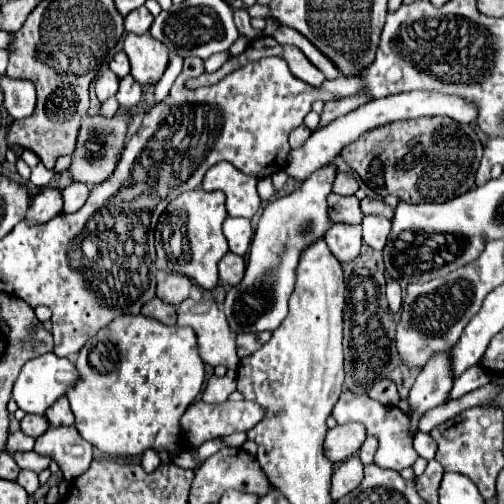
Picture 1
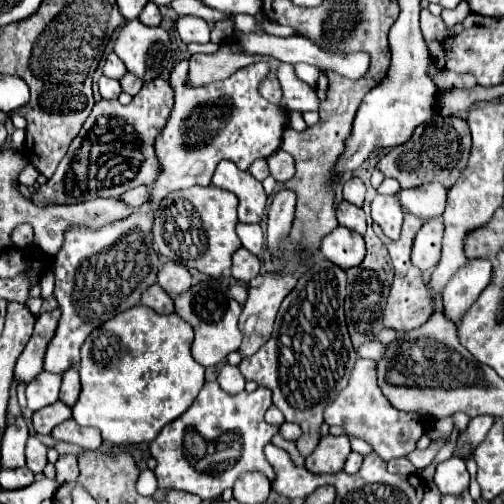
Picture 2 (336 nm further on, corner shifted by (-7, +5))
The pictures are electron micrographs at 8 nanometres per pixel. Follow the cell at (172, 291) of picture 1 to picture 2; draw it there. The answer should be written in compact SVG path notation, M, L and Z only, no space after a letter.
M166 262L158 270L158 284L172 298L182 294L182 292L186 292L192 286L190 280L192 280L190 272L186 270L186 266L180 266L178 262Z

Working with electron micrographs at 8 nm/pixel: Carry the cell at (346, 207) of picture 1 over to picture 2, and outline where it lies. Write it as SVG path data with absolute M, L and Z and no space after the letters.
M340 202L340 206L336 208L336 218L340 222L340 226L344 228L350 228L358 234L364 234L366 232L366 216L364 216L364 210L350 204L350 202Z

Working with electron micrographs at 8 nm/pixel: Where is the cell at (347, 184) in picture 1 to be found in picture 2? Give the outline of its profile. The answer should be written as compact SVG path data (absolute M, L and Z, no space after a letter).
M350 178L344 184L344 200L348 200L350 204L362 206L364 196L366 196L366 186L364 186L364 182L360 178Z

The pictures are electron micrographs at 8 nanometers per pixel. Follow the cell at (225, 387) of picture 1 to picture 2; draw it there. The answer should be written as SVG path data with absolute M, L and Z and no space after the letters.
M224 364L222 370L218 372L218 384L220 384L220 388L222 388L224 392L228 392L228 394L238 394L238 392L244 390L246 380L244 380L242 372L238 370L238 366Z

